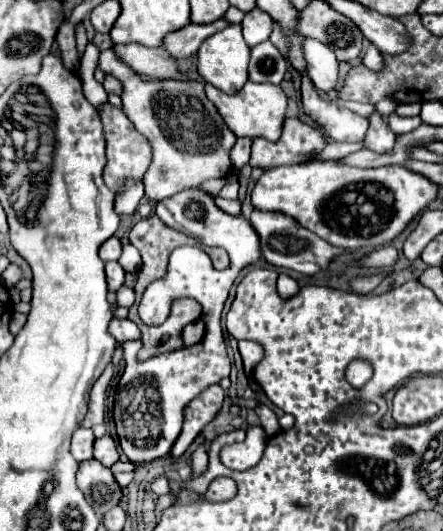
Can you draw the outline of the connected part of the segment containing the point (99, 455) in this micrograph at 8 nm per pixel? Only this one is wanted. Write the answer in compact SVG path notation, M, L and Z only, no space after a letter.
M113 436L95 440L95 460L99 460L103 466L113 466L119 460L119 448Z

